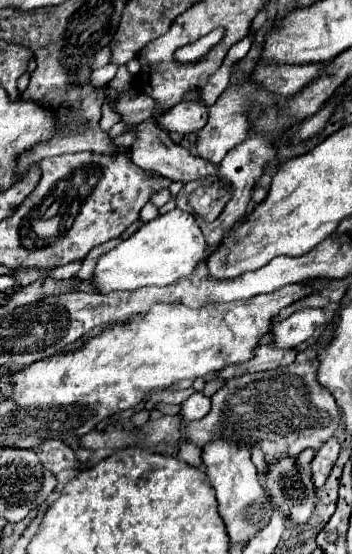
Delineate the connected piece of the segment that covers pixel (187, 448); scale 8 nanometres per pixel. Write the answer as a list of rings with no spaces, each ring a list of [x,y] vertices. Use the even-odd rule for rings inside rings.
[[[182,442],[180,446],[180,454],[178,454],[184,462],[188,462],[190,466],[202,466],[202,450],[198,450],[192,442]]]

